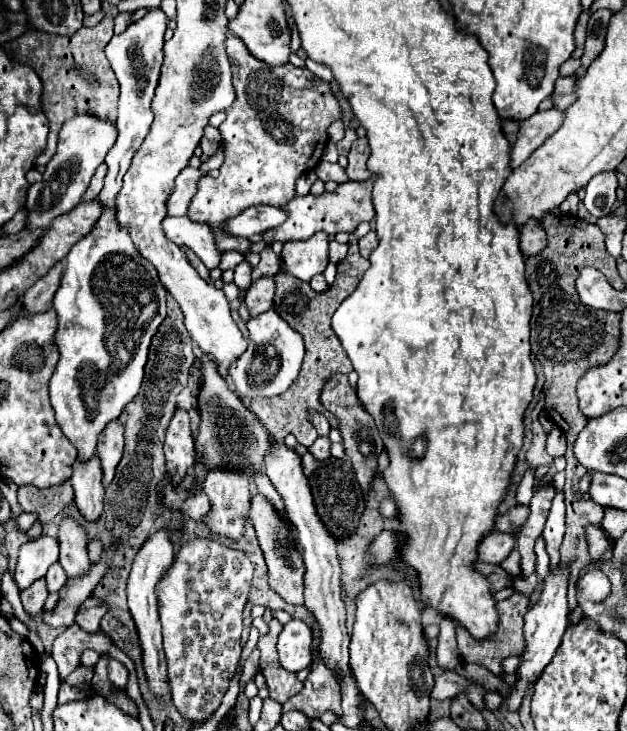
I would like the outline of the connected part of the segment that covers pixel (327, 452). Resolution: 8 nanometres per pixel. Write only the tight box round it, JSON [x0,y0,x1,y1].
[309,436,331,460]

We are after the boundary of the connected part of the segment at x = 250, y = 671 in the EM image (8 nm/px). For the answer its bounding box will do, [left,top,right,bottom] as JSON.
[241,648,259,686]

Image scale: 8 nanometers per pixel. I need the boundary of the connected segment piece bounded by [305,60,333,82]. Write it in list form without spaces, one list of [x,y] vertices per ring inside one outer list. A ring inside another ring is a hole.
[[[307,60],[305,62],[305,66],[317,76],[317,78],[323,78],[325,82],[331,82],[333,80],[333,76],[331,76],[331,70],[327,68],[327,66],[323,66],[323,64],[317,64],[317,62],[313,62],[313,60]]]

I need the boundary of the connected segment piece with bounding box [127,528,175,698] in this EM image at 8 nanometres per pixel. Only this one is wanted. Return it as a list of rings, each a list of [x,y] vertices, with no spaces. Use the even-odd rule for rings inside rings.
[[[161,528],[157,530],[153,536],[149,536],[149,540],[143,544],[143,548],[139,550],[131,574],[129,574],[129,582],[127,582],[127,600],[129,600],[129,610],[133,614],[133,620],[137,624],[137,632],[141,638],[141,648],[143,648],[143,664],[145,664],[145,674],[149,678],[149,686],[151,692],[157,694],[157,698],[165,696],[169,692],[169,684],[167,684],[167,664],[165,664],[165,652],[163,652],[163,638],[161,638],[161,620],[159,620],[159,602],[155,596],[155,588],[159,584],[159,580],[165,574],[165,568],[169,568],[169,564],[173,564],[175,560],[175,550],[173,550],[173,542],[171,542],[171,530],[169,528]]]

